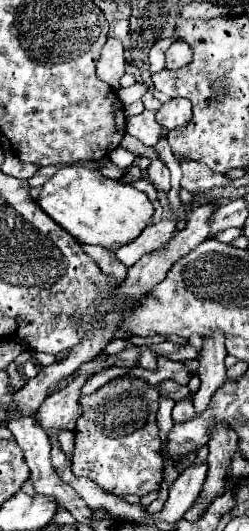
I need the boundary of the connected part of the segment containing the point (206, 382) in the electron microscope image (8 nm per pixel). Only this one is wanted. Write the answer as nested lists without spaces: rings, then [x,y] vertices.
[[[209,338],[209,342],[203,342],[203,350],[199,356],[199,372],[201,374],[201,386],[193,394],[193,406],[197,414],[207,412],[213,394],[223,386],[225,382],[225,346],[221,338]]]

